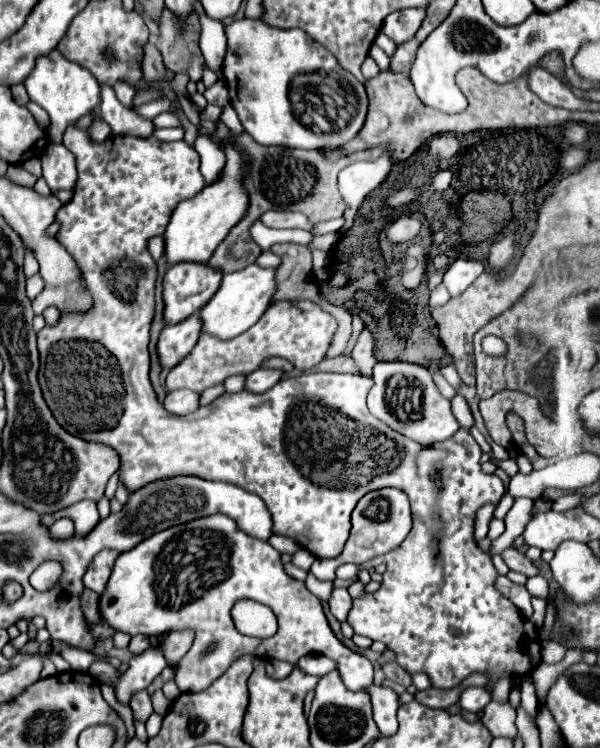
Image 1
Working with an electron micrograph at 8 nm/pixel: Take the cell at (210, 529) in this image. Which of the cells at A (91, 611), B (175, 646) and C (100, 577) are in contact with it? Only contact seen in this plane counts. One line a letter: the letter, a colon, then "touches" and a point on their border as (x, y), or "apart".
A: touches (99, 609)
B: touches (189, 645)
C: touches (110, 574)

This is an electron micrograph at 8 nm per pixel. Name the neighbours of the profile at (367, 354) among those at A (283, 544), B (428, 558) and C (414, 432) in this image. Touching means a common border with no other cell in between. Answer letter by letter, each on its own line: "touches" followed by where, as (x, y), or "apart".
A: apart
B: touches (365, 375)
C: touches (372, 367)

